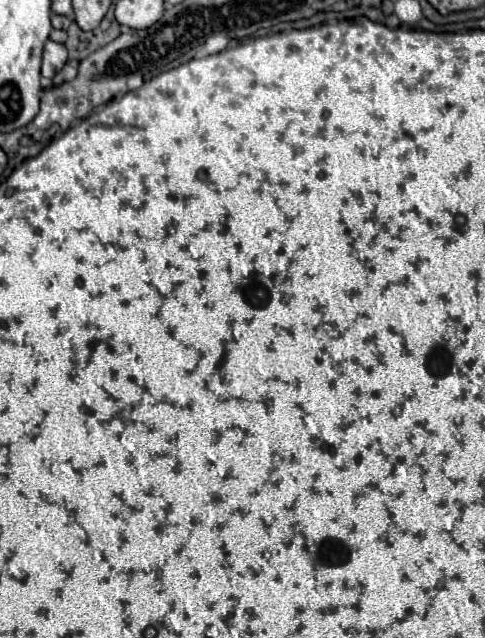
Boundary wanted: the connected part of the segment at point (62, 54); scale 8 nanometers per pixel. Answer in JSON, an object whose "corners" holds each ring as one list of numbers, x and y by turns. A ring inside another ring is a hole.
{"corners":[[48,40,44,46,44,58,42,58,42,76,44,78,54,78,54,74,68,62,68,52,66,46,54,40]]}

